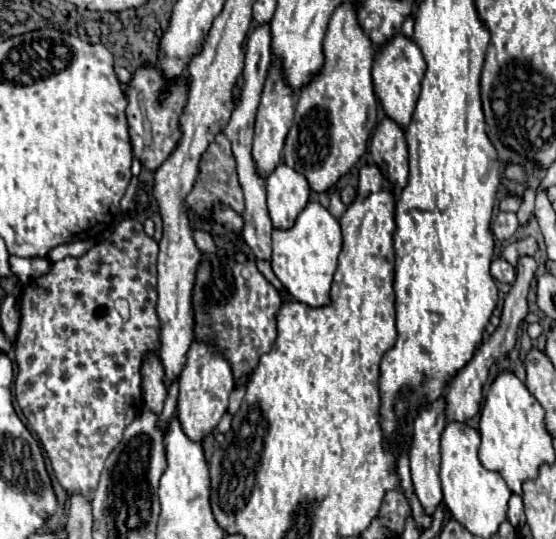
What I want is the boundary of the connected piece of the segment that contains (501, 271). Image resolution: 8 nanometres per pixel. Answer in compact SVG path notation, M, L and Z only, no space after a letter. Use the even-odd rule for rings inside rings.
M496 258L496 260L492 262L492 266L490 266L490 274L492 274L494 280L504 282L504 284L514 282L514 278L516 278L516 270L514 270L514 266L508 264L504 258Z

